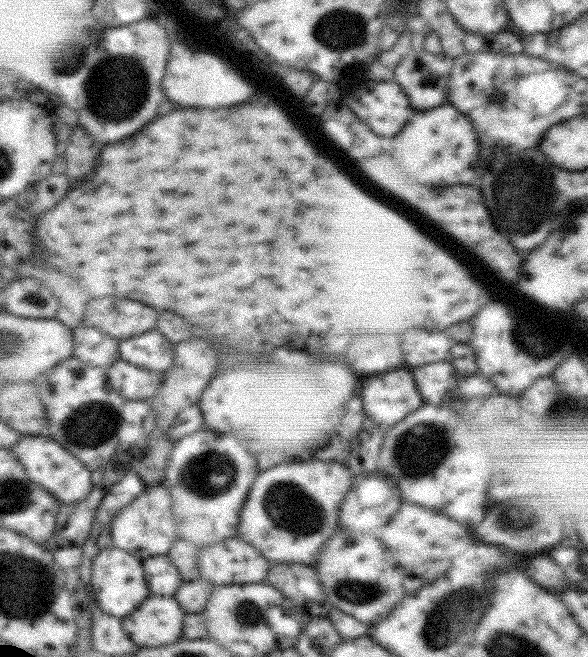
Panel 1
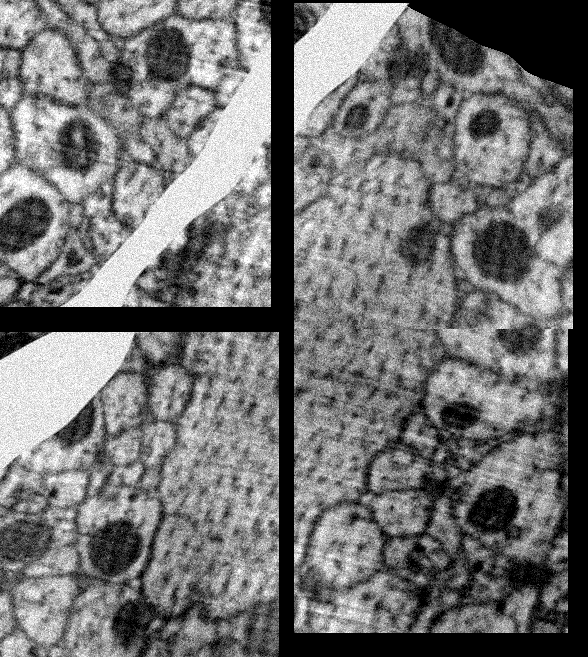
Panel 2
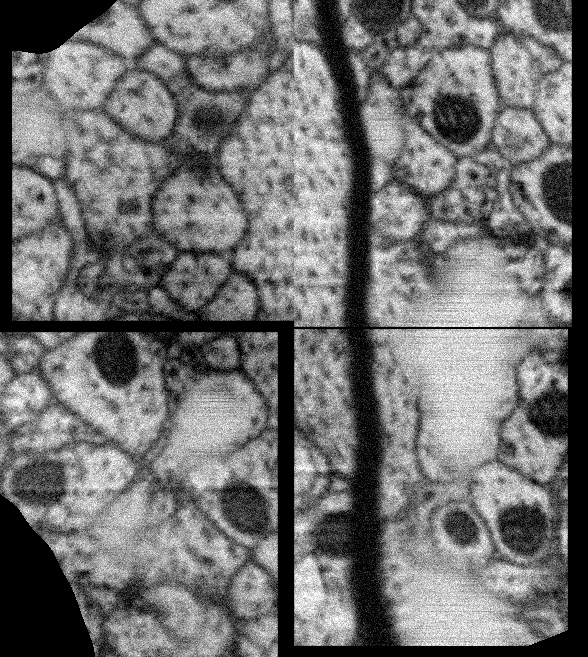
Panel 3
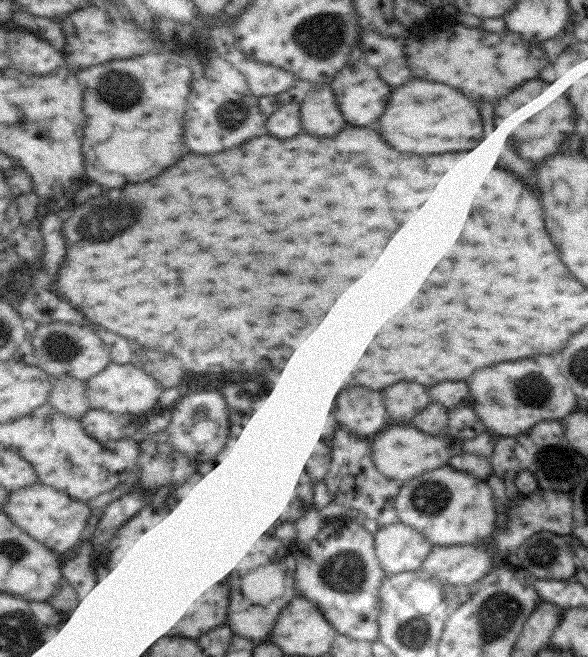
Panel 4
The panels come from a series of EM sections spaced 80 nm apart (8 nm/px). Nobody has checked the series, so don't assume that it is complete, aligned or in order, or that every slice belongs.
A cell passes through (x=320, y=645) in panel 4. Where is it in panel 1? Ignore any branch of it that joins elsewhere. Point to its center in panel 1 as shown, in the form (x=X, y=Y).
(x=230, y=561)

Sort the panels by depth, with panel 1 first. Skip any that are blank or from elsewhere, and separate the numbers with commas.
1, 2, 3, 4

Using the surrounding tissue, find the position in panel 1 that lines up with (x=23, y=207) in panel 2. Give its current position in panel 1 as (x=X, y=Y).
(x=281, y=515)

